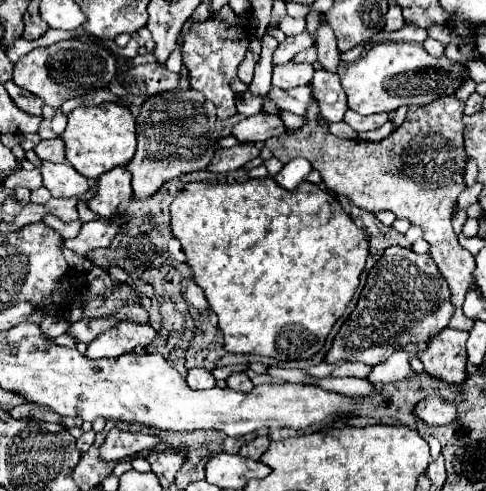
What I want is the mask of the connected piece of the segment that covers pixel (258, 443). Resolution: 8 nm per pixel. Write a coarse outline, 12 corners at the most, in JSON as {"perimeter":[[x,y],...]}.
{"perimeter":[[267,437],[245,443],[239,455],[259,459],[269,447]]}

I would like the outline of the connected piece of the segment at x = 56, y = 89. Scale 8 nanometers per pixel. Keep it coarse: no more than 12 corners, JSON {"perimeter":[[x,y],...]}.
{"perimeter":[[67,39],[33,49],[13,83],[53,109],[109,87],[113,51]]}

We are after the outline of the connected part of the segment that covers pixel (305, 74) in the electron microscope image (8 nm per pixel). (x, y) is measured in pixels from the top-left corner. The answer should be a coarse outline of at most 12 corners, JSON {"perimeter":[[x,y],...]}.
{"perimeter":[[309,63],[273,67],[273,85],[291,89],[309,85],[315,69]]}

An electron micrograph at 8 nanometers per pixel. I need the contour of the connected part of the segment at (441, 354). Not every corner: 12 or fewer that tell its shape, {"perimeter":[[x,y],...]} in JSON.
{"perimeter":[[443,329],[419,353],[445,383],[467,377],[467,333]]}

